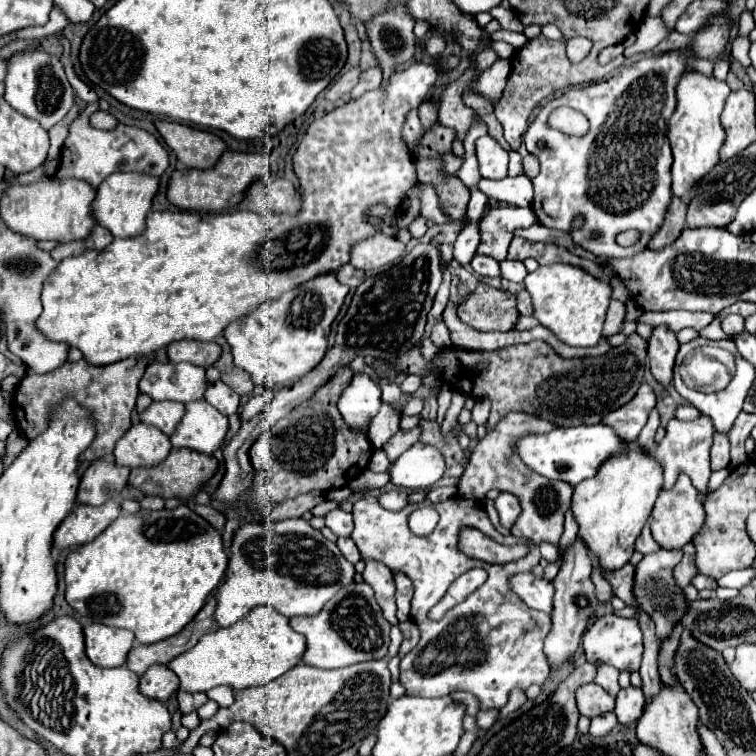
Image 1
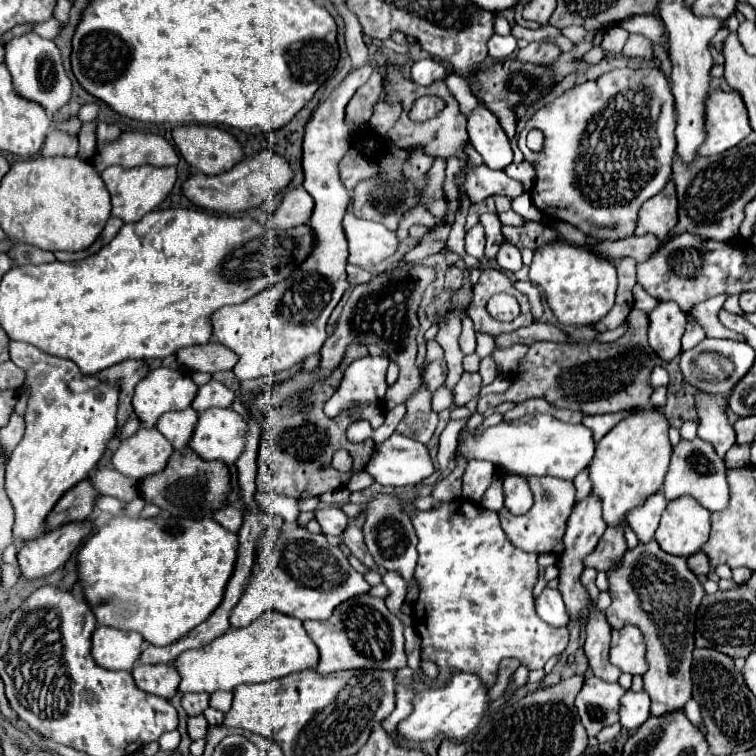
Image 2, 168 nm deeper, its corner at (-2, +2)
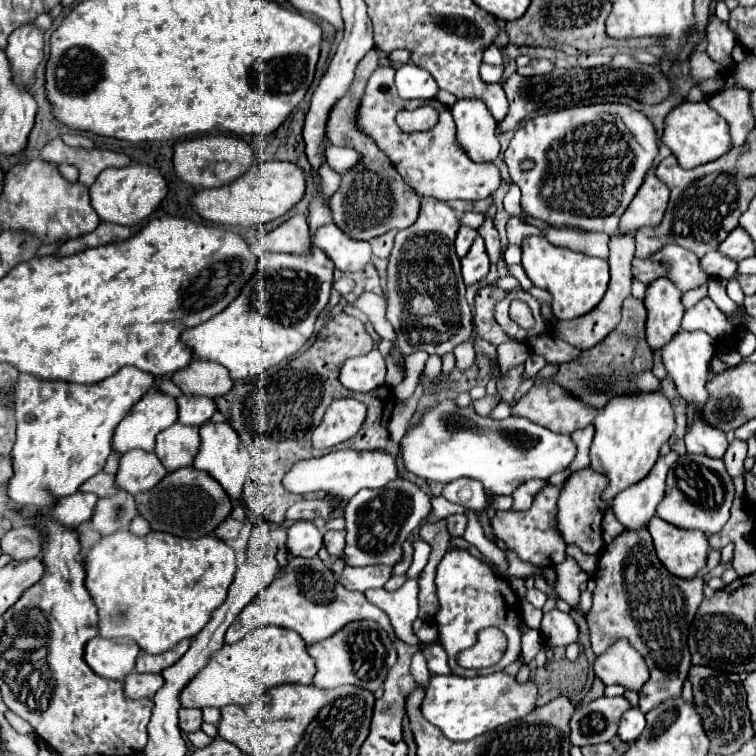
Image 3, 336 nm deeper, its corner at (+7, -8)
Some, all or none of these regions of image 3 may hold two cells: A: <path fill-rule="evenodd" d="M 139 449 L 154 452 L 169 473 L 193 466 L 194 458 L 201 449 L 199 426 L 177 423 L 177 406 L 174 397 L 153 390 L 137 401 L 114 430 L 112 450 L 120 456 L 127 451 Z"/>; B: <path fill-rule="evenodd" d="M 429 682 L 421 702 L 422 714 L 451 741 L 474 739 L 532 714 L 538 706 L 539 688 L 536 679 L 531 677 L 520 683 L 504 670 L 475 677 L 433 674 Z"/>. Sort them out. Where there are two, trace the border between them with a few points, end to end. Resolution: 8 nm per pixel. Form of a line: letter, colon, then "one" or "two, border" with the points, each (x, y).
A: two, border (176, 423), (173, 422), (155, 437), (154, 451)
B: one

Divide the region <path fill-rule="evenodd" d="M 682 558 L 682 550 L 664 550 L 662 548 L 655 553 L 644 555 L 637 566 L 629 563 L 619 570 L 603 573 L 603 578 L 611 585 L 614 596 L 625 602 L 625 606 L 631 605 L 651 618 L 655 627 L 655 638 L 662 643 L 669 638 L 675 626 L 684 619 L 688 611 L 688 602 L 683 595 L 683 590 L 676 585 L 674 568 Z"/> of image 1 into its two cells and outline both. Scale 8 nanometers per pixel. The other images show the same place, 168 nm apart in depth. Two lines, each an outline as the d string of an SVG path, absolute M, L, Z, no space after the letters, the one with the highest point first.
M662 548L655 553L644 555L635 568L633 596L636 599L636 609L651 618L655 627L655 638L662 643L669 638L675 626L684 619L688 611L688 602L683 595L683 590L676 585L674 568L682 558L682 550L664 550Z
M629 563L619 570L603 573L603 578L611 585L614 596L625 602L625 606L636 608L636 599L633 596L634 574L636 566Z

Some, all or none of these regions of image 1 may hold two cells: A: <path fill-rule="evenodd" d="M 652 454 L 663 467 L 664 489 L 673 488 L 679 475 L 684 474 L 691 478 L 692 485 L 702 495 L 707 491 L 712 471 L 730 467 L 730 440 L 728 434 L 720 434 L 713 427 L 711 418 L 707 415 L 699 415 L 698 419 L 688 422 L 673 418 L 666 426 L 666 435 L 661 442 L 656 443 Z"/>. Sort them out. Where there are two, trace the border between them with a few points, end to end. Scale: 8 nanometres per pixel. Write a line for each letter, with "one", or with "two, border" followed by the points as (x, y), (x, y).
A: two, border (715, 429), (709, 449), (709, 462), (712, 470)

